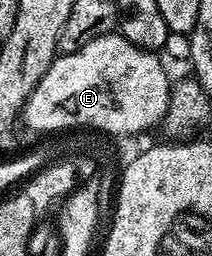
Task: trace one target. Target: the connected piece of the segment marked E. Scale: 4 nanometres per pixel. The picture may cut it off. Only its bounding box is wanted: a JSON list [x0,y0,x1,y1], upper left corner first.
[24,33,172,137]

